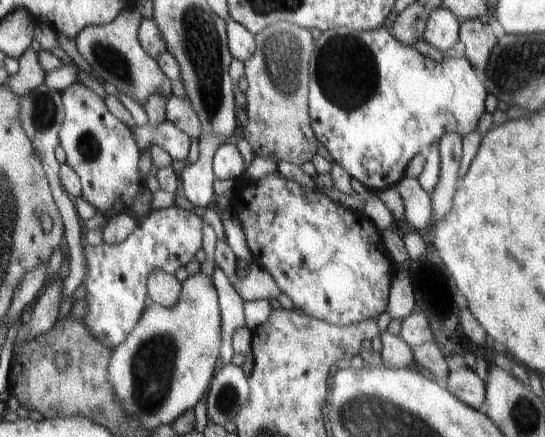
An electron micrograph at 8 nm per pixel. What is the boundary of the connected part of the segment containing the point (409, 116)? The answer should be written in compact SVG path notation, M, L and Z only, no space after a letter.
M379 26L378 28L359 31L351 28L338 27L325 30L320 33L314 42L314 46L308 59L308 114L310 126L316 141L324 145L333 158L333 162L340 165L350 175L351 179L359 181L368 190L378 191L380 189L395 186L396 183L404 177L403 172L407 162L419 153L424 151L431 145L436 144L443 134L454 133L462 138L467 133L476 129L476 123L480 115L485 111L485 96L488 94L484 85L479 81L475 70L468 63L465 56L451 57L443 53L444 58L438 62L420 54L412 46L400 44L386 28Z

